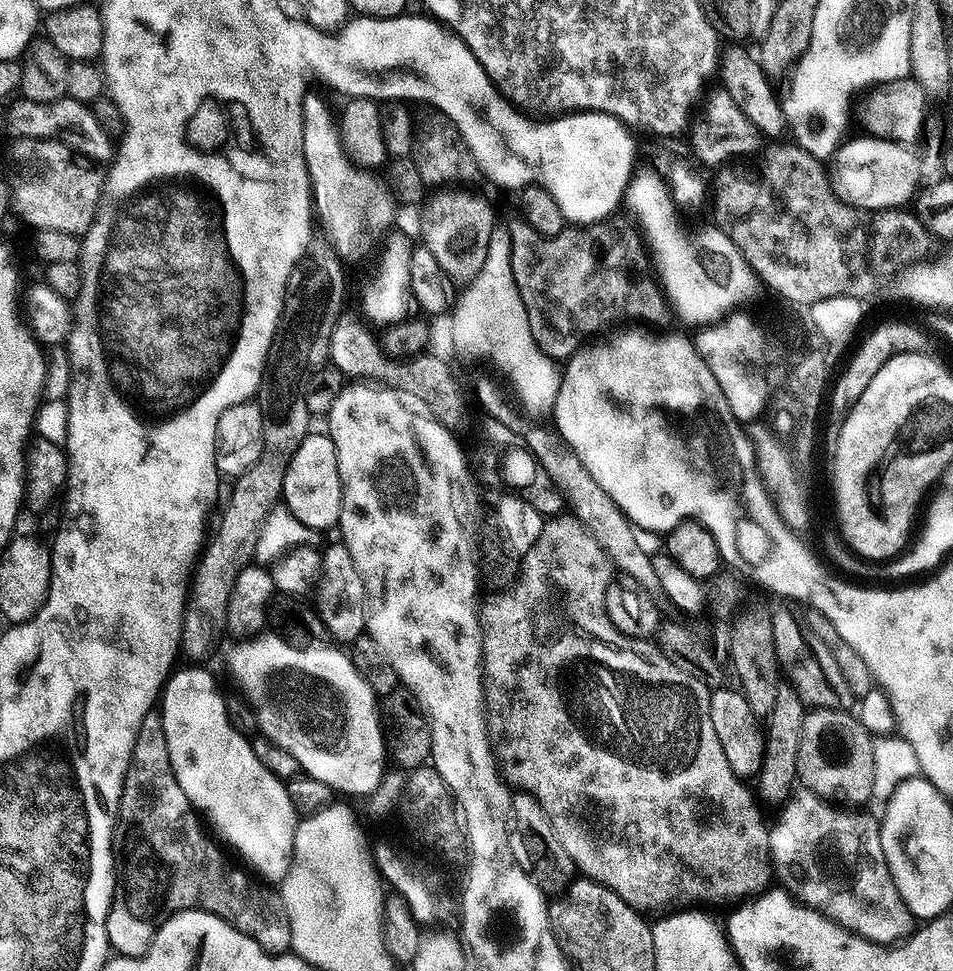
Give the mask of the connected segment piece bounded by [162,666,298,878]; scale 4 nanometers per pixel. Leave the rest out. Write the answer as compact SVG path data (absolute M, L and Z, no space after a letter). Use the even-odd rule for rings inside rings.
M204 666L188 667L192 668L184 668L180 673L177 671L169 675L166 691L162 696L164 731L168 734L168 749L174 774L186 790L186 796L190 798L193 807L203 813L206 820L208 815L207 823L216 827L215 835L224 836L223 843L232 844L231 851L236 851L241 856L241 861L248 860L247 867L257 877L283 878L288 875L292 864L290 854L296 849L298 823L297 810L288 798L287 783L275 779L271 772L265 772L261 764L256 763L256 755L249 741L242 738L241 733L232 727L224 705L225 693L219 692L220 688L216 685L215 678L208 676Z

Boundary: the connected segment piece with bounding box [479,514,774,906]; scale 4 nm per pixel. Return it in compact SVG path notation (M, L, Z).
M561 514L545 519L538 542L534 542L519 561L516 579L499 590L489 591L492 593L485 600L483 597L479 609L484 717L500 774L513 789L529 792L540 803L543 819L560 839L562 850L566 850L587 879L605 884L633 906L668 904L679 896L688 900L736 900L732 902L758 896L774 880L768 837L770 824L760 813L761 805L753 789L748 789L744 785L747 783L736 776L730 762L726 762L726 754L722 754L722 742L718 742L714 721L710 719L710 690L698 682L698 678L690 678L686 670L678 670L678 666L674 666L674 662L670 662L670 658L666 658L651 639L638 640L635 636L622 634L622 630L610 622L606 614L606 586L610 586L613 575L612 560L602 546L575 516Z

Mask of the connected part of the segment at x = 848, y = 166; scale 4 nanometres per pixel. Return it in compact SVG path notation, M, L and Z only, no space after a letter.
M860 134L857 140L845 139L840 149L831 157L830 179L832 188L855 208L879 210L905 207L917 195L916 183L921 183L917 153L911 147L879 140L877 136Z

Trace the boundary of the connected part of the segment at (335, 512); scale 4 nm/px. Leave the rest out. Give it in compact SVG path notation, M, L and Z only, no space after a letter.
M311 432L299 444L294 458L288 464L286 478L283 479L283 503L304 525L317 532L339 523L342 498L341 476L337 464L336 447L331 435Z

